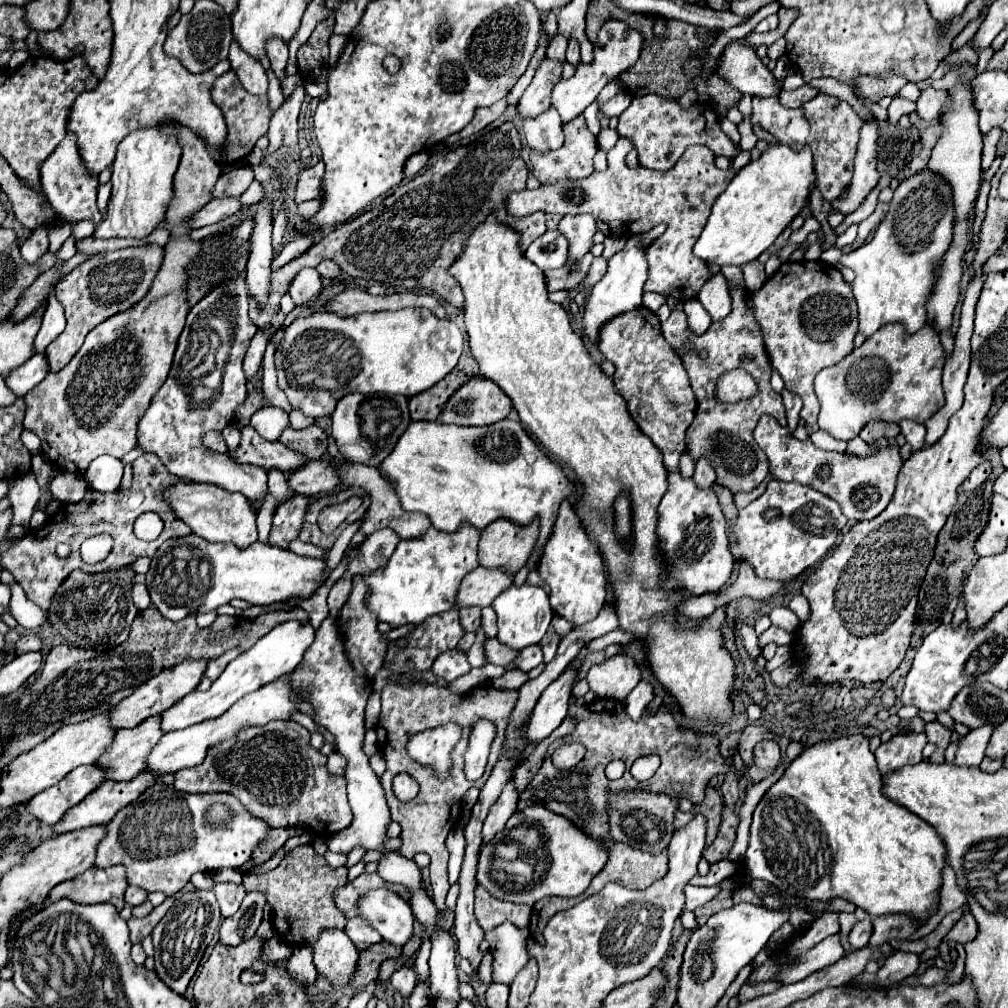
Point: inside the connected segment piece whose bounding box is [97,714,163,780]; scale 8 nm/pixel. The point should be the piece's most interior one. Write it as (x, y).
(126, 758)

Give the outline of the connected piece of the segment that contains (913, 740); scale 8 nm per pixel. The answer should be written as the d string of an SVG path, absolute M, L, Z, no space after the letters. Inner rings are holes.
M923 732L895 734L889 742L881 742L881 746L875 750L879 772L887 776L889 772L895 772L897 768L919 764L925 744L927 744L927 736Z

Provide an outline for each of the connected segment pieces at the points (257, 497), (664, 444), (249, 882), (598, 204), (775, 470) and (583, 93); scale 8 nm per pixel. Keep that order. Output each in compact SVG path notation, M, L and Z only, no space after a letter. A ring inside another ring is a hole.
M243 276L225 280L225 284L219 284L217 288L209 290L189 310L169 378L153 396L149 410L139 420L137 438L139 446L145 452L157 454L171 474L179 478L189 478L193 482L215 484L229 492L239 492L249 502L265 502L267 472L263 468L251 464L237 464L231 456L209 452L209 448L201 444L201 436L205 436L205 432L223 430L225 426L229 426L235 420L237 408L245 402L247 380L241 370L241 364L255 332L257 326L249 320L249 292ZM217 358L225 358L219 392L207 400L193 400L193 394L189 392L189 380L205 376L213 368L217 368Z
M649 308L623 312L605 324L597 346L615 364L615 388L625 398L629 414L665 456L665 468L669 472L679 470L679 458L685 452L685 430L693 422L697 400L681 358L661 336L659 318Z
M301 844L293 848L281 864L267 872L267 874L244 875L243 886L246 892L265 892L267 902L273 908L273 916L283 916L283 926L279 932L291 932L289 944L307 944L313 946L317 936L325 928L341 928L345 930L347 918L335 904L335 890L347 882L347 868L339 868L339 884L337 884L337 870L333 870L327 860L313 850L311 844Z
M619 138L613 146L613 152L607 154L607 172L591 174L583 180L561 180L557 184L545 184L539 190L511 192L507 210L513 216L527 216L537 210L553 212L559 216L587 212L597 220L597 228L607 236L644 233L659 223L667 222L667 230L647 248L649 278L645 282L645 290L679 300L695 298L711 272L709 266L695 258L691 250L705 226L705 220L711 214L715 198L727 188L735 176L735 170L719 170L713 162L713 152L709 152L705 146L689 146L669 172L653 172L647 168L631 170L625 164L625 157L633 148L629 139Z
M761 416L753 434L759 448L767 454L771 478L783 480L783 482L799 482L823 492L825 496L839 502L843 514L851 522L871 520L879 516L893 500L895 478L903 464L897 446L879 448L879 454L873 454L867 458L827 452L817 448L811 440L793 438L785 426L773 420L773 416Z
M607 20L597 34L597 42L593 42L593 62L589 64L581 62L571 78L563 78L553 88L551 104L561 114L561 122L565 124L575 116L579 116L585 110L585 106L589 106L597 98L597 94L603 90L607 82L617 80L621 72L631 68L639 60L641 48L643 48L641 32L637 32L635 28L629 28L629 24L625 24L623 20Z

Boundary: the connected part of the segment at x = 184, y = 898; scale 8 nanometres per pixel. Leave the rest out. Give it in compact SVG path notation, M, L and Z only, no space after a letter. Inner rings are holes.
M187 890L177 894L175 904L169 908L163 920L153 928L155 972L177 994L183 994L189 980L193 978L207 944L213 940L219 920L221 920L221 912L213 892Z

